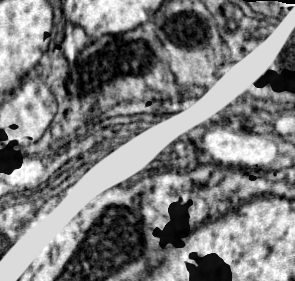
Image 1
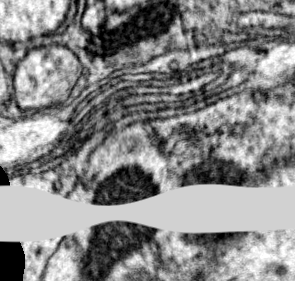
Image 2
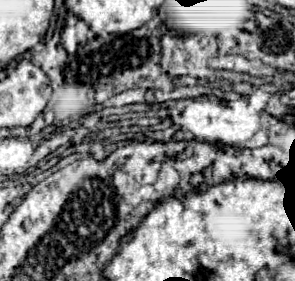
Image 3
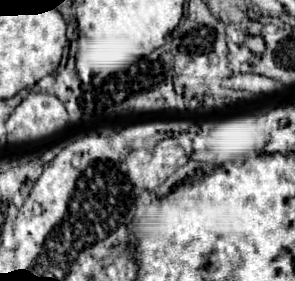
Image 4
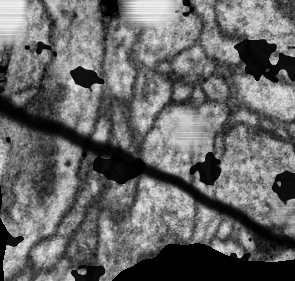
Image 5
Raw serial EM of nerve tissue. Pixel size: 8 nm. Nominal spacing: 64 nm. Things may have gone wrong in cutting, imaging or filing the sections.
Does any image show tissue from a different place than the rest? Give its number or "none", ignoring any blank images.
5

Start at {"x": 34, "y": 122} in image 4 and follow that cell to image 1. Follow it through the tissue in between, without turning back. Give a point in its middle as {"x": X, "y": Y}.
{"x": 29, "y": 116}

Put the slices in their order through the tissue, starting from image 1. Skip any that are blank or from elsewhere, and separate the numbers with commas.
1, 3, 4, 2

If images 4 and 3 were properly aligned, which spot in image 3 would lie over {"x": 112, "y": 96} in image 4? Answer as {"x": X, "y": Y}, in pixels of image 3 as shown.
{"x": 96, "y": 67}

